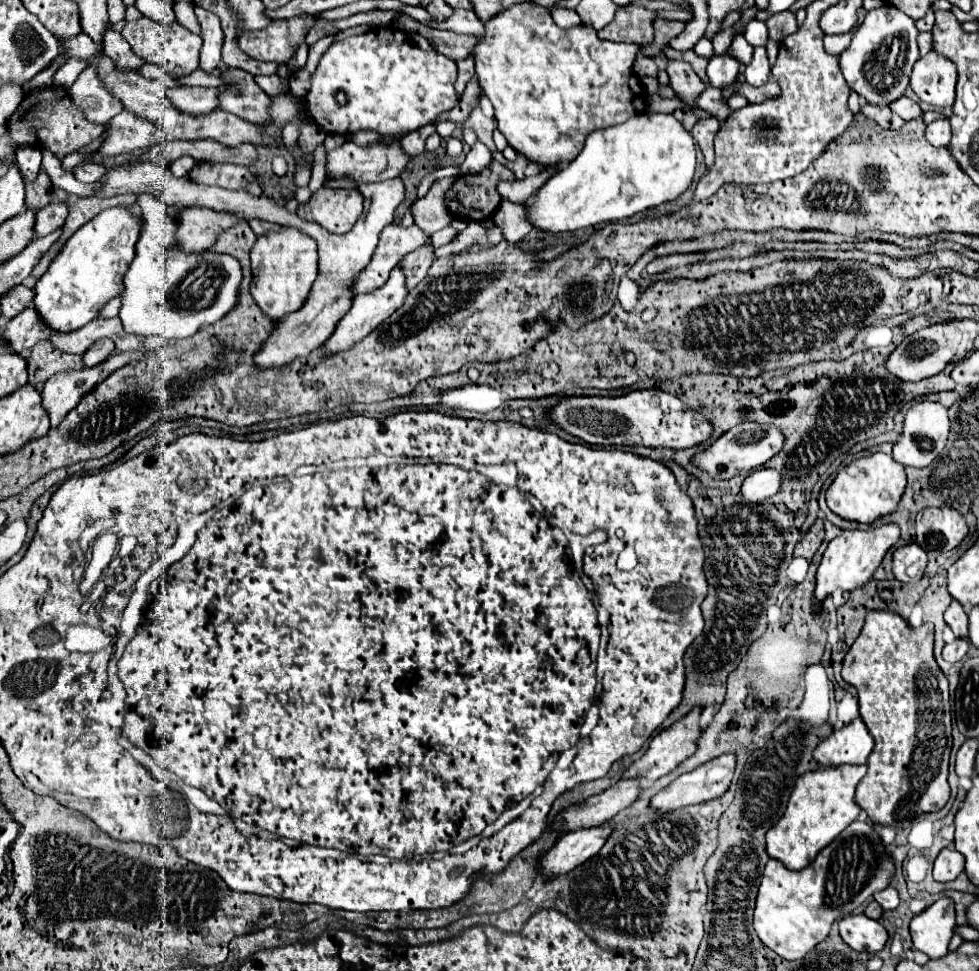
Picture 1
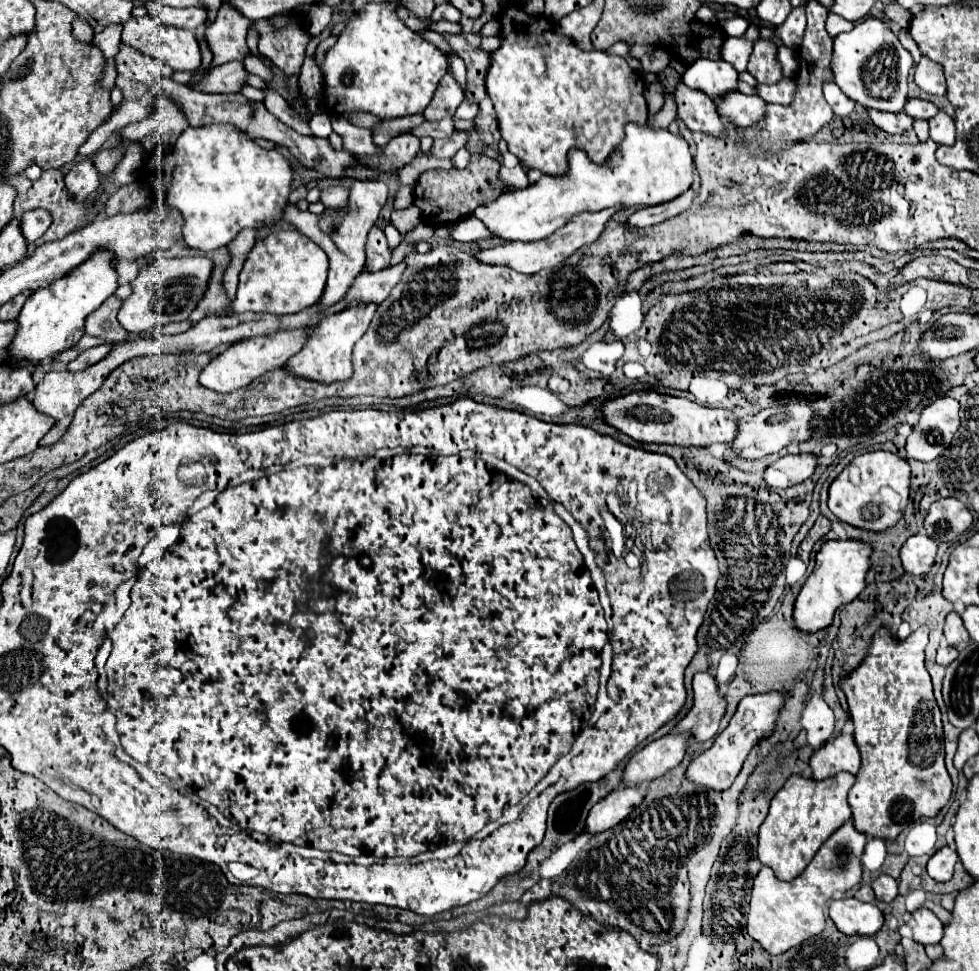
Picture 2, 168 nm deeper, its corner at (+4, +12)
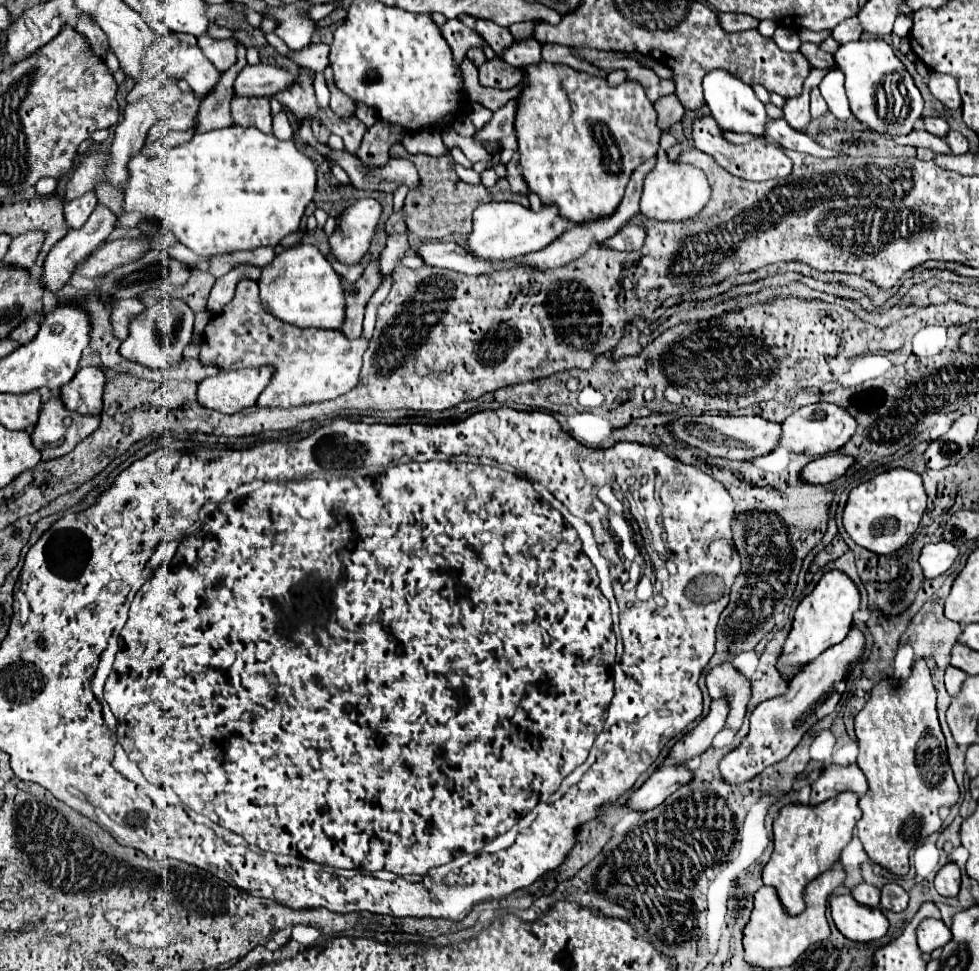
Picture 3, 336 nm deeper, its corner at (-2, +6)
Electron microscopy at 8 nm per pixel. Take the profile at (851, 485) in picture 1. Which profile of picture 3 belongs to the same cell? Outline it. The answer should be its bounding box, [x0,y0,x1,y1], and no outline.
[842,468,926,556]

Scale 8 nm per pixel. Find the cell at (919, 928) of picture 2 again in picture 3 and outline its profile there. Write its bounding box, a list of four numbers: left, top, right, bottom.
[918,918,952,954]

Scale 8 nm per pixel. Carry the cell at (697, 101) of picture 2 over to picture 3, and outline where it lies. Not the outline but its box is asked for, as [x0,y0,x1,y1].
[692,116,792,182]

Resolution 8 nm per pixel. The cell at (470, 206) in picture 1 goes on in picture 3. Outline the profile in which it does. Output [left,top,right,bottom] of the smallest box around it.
[390,142,530,240]

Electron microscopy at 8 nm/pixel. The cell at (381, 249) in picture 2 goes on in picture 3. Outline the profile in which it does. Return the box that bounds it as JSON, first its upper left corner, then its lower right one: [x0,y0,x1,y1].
[340,262,380,340]

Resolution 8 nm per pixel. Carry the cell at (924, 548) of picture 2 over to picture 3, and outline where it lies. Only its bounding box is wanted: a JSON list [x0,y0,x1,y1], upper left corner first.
[920,542,958,578]

